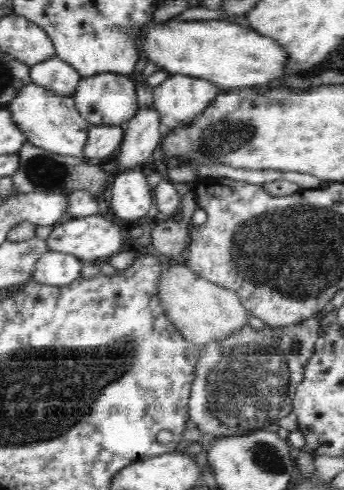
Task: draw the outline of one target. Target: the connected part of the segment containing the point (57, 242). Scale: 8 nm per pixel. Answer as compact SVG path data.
M90 214L84 217L71 217L62 223L53 226L49 237L45 240L50 251L73 253L81 257L84 262L92 261L116 254L125 248L122 244L122 232L114 223L110 215Z

